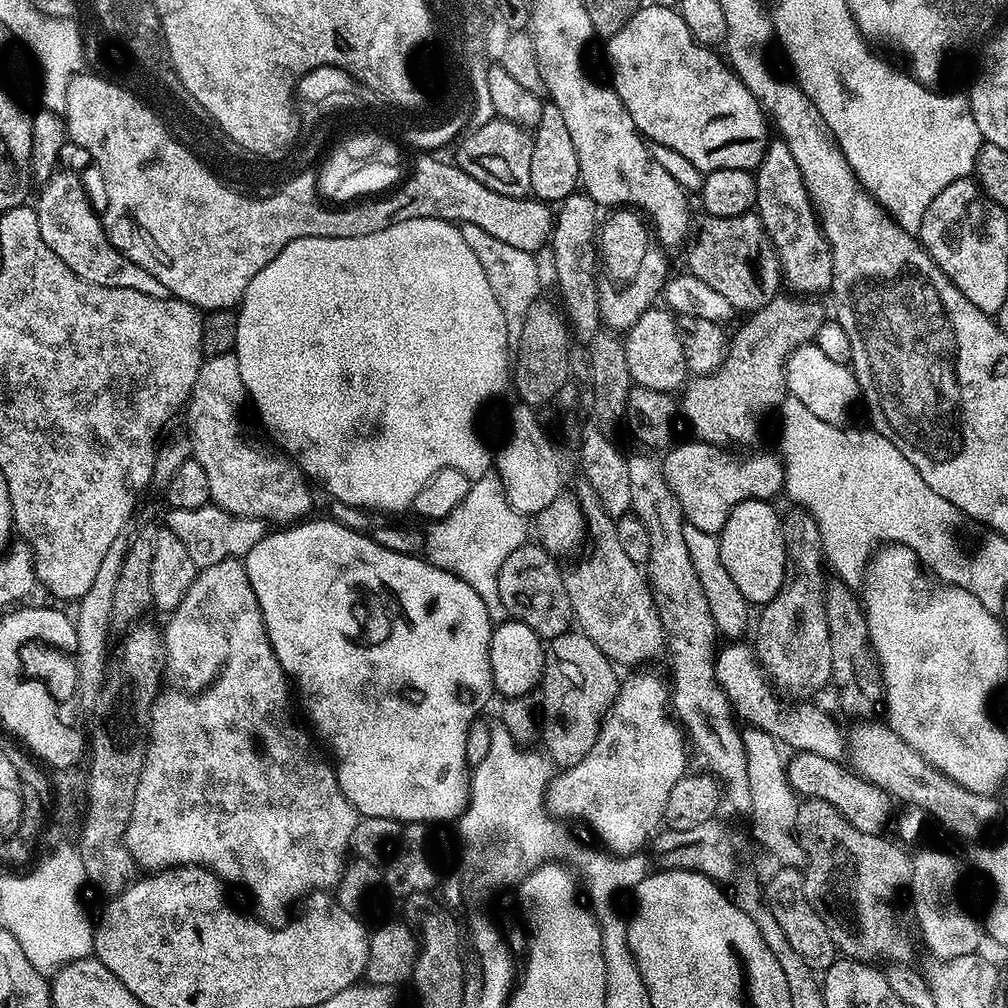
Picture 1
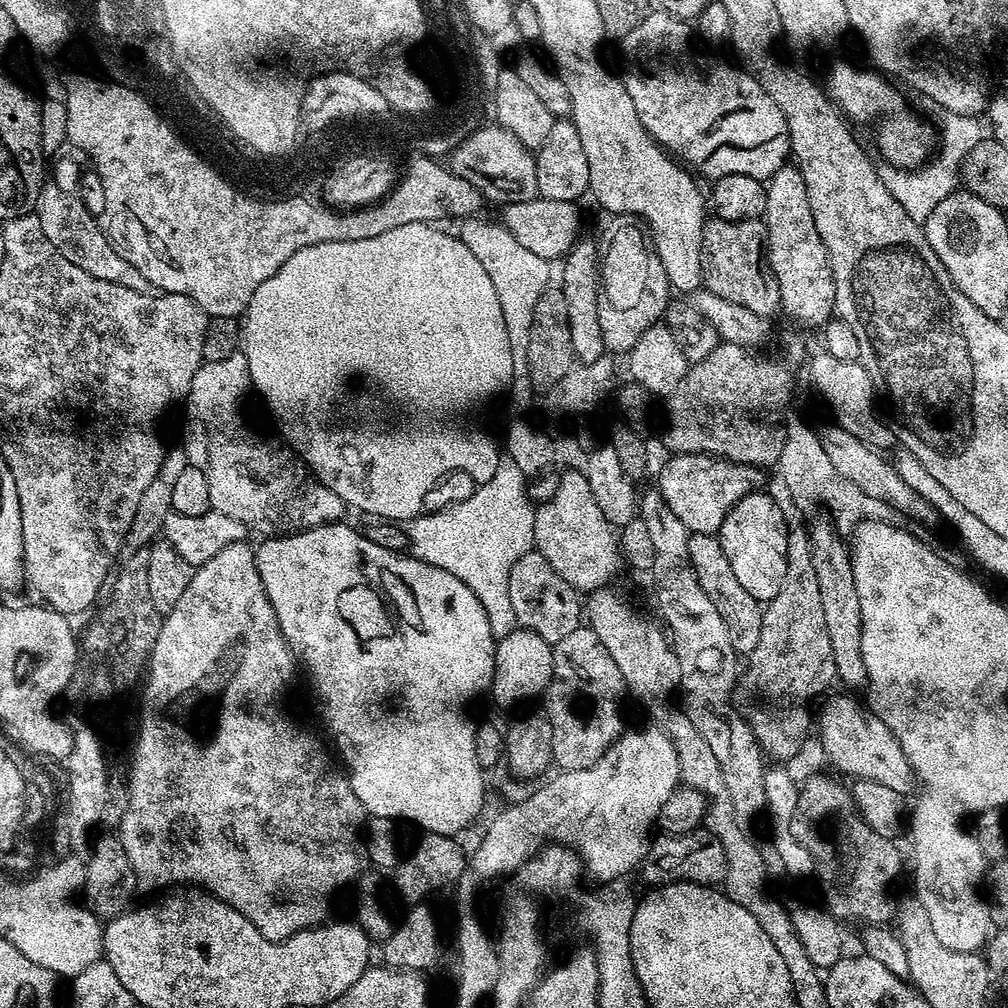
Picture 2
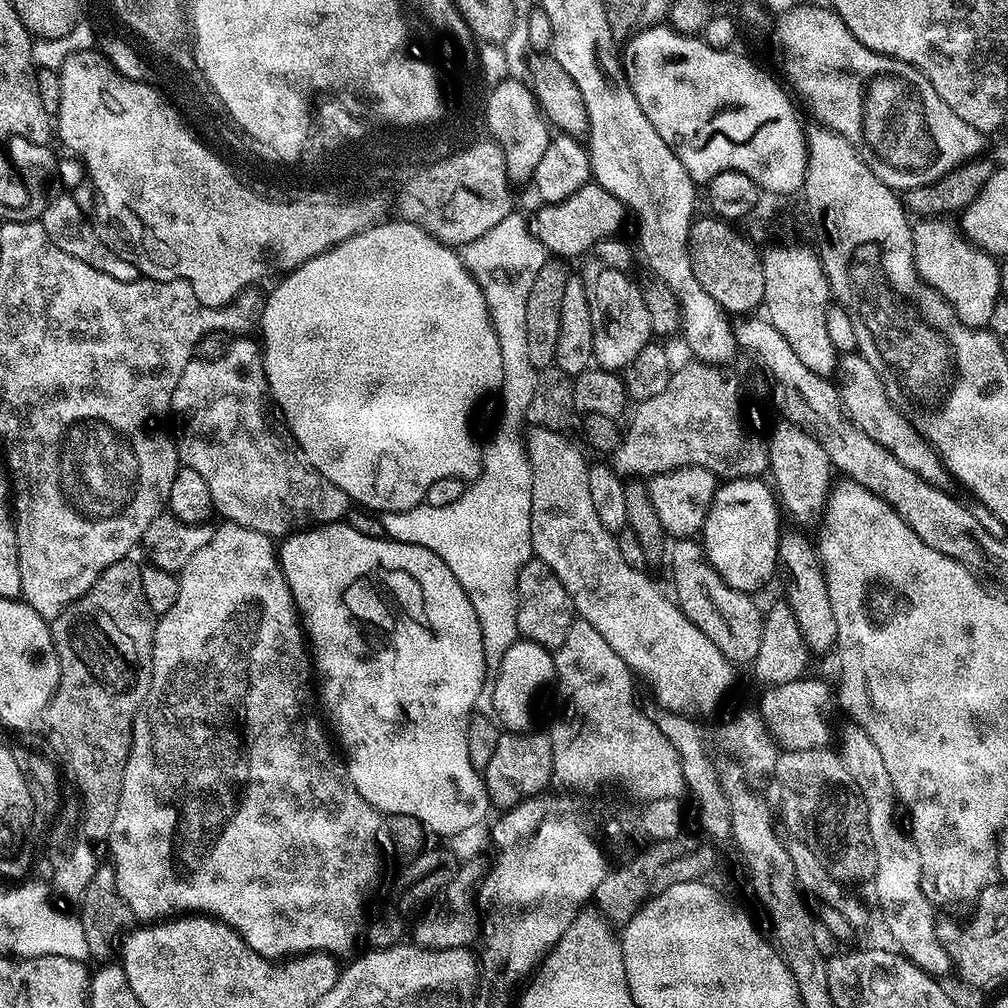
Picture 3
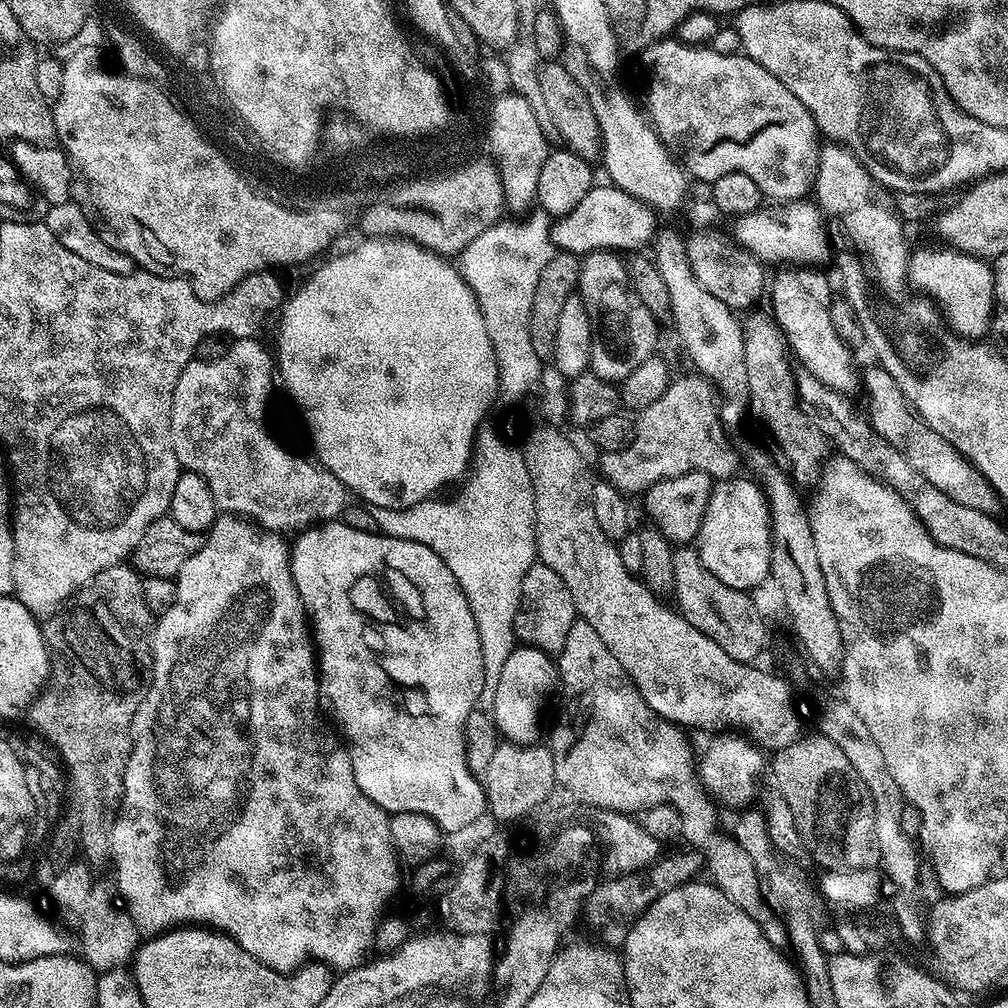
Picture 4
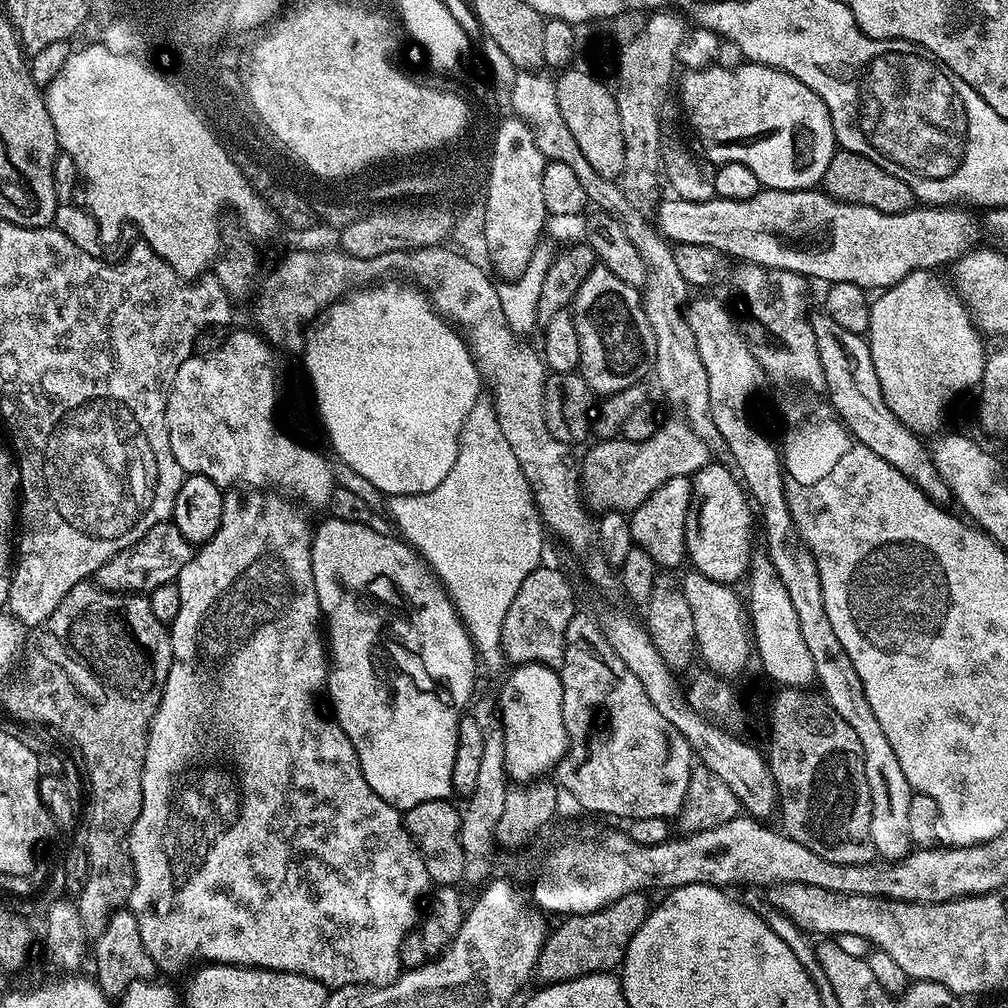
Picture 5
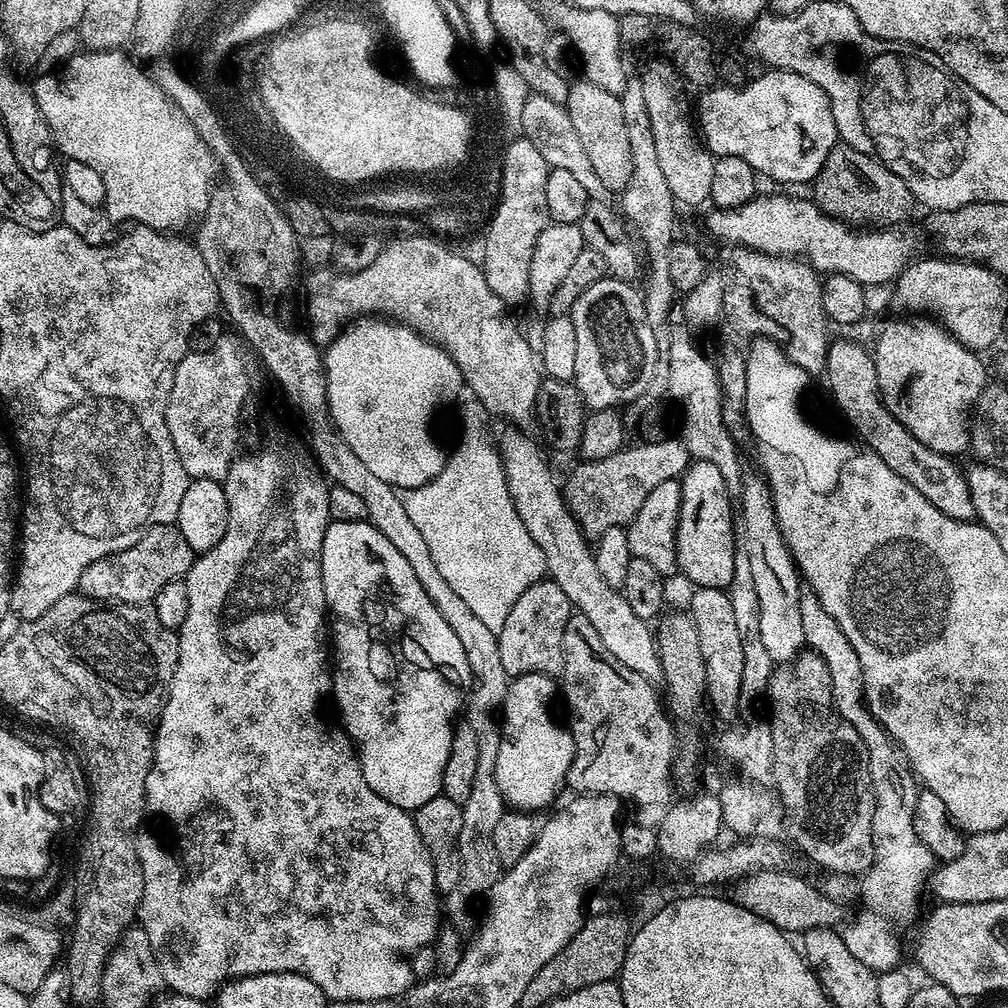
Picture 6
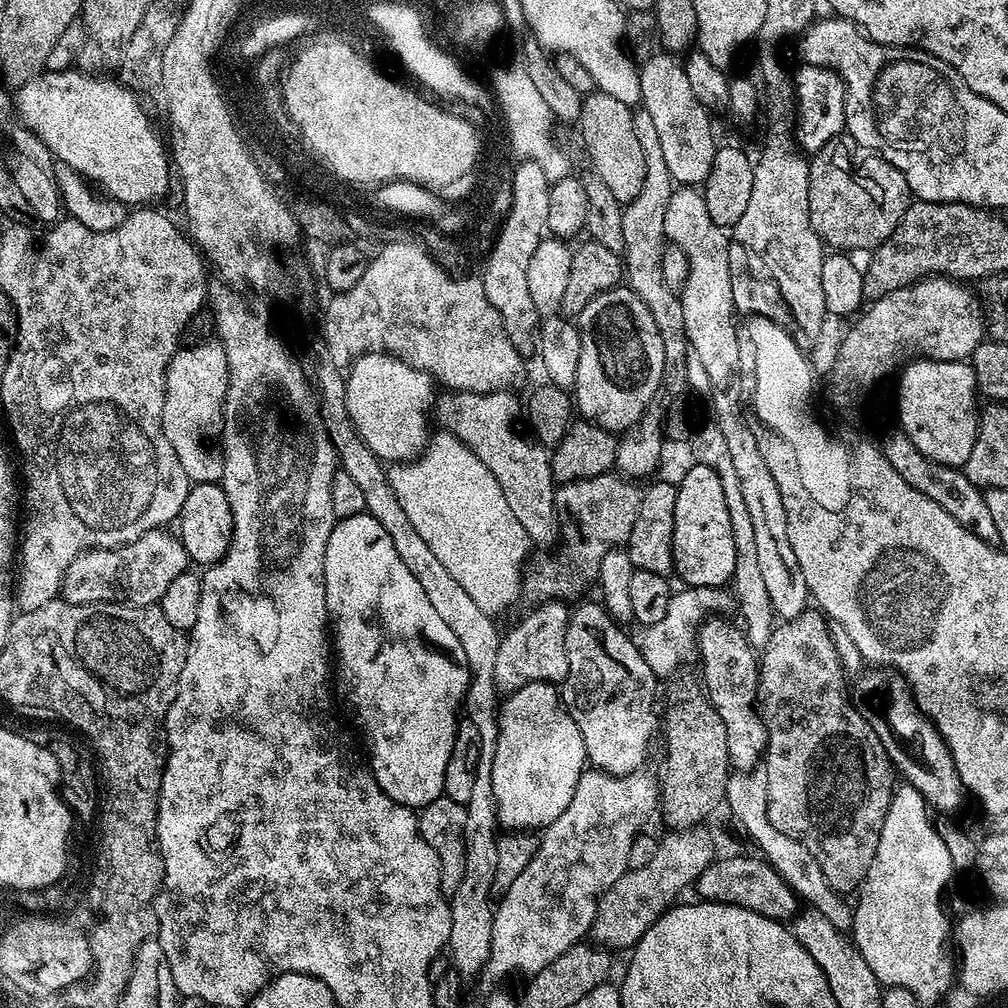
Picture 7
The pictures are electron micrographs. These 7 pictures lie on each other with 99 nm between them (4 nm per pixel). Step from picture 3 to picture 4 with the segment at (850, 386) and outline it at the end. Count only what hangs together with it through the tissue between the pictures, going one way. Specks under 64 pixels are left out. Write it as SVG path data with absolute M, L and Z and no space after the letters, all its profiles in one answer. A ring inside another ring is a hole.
M873 366L863 369L862 388L868 391L868 412L866 419L872 425L880 439L890 442L894 450L898 450L926 478L926 482L934 482L942 494L962 502L962 506L970 506L970 510L982 510L988 516L996 516L1001 511L1000 497L990 486L990 482L981 472L968 461L942 434L934 434L930 426L916 415L916 409L908 403L907 398L902 394L898 382L890 378L890 374L884 368Z

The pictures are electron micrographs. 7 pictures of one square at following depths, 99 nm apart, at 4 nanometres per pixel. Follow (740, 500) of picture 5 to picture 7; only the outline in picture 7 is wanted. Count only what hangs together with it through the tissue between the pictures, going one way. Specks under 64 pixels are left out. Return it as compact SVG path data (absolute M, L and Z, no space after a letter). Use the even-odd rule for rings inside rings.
M698 463L676 484L678 503L674 506L674 538L672 539L672 567L675 575L684 579L690 588L724 588L734 574L734 530L730 530L730 514L726 511L726 494L722 494L722 482L710 466Z

